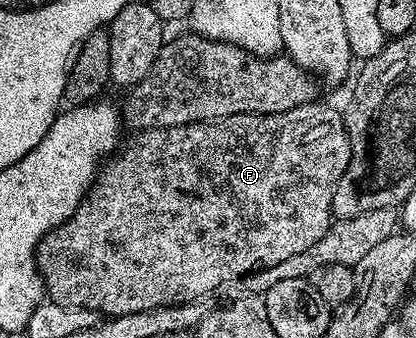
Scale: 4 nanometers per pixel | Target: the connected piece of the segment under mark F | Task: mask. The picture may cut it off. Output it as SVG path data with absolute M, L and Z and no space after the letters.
M313 100L277 114L235 114L229 118L218 118L215 122L191 122L174 128L139 131L128 147L125 145L101 165L95 182L78 204L76 211L37 244L36 266L41 280L44 281L45 295L60 306L94 310L100 316L150 312L163 306L183 306L186 302L203 299L203 294L218 289L223 282L228 282L239 274L248 276L253 272L267 270L268 267L282 264L282 260L290 260L290 256L306 252L306 248L318 244L318 240L326 236L334 221L334 192L352 155L350 140L344 130L343 113L320 101Z

